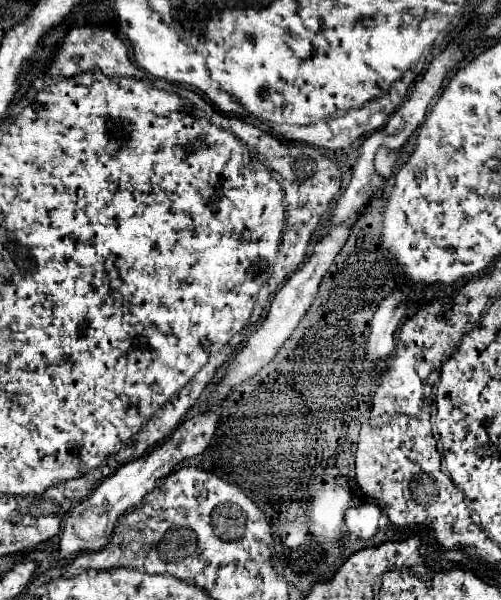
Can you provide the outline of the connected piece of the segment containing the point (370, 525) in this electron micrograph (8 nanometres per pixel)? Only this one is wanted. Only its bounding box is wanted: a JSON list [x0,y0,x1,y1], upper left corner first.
[345,502,381,538]

